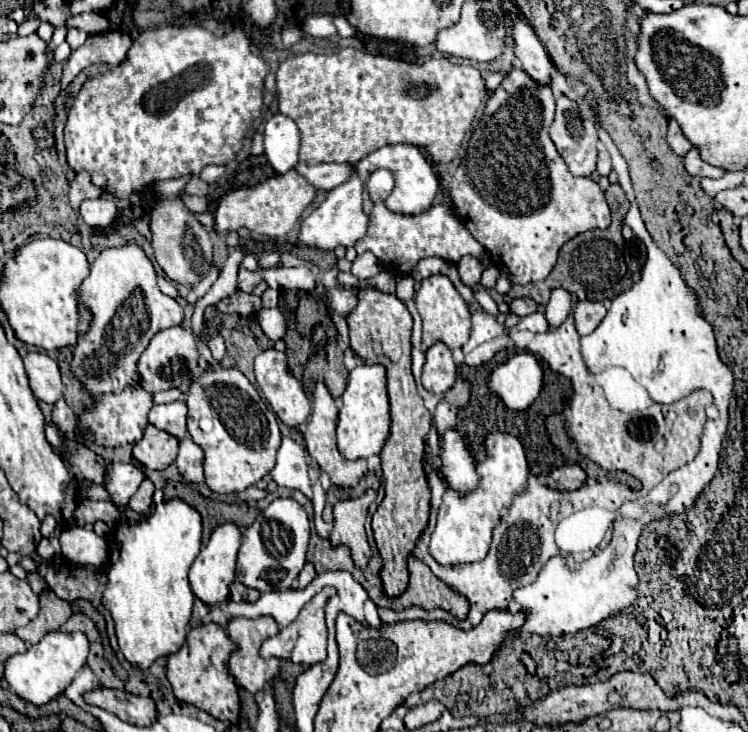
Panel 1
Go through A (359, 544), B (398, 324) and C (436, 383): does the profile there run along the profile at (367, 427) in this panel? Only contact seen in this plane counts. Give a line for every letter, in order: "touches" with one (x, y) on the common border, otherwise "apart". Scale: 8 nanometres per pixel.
A: apart
B: touches (387, 396)
C: apart

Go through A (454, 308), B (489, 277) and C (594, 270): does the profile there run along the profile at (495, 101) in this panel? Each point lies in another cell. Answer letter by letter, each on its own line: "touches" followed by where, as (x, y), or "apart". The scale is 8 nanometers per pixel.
A: apart
B: touches (498, 267)
C: touches (569, 240)

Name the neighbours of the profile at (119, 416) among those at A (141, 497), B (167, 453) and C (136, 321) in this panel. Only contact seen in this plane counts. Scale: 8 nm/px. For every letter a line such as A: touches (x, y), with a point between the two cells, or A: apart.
A: apart
B: touches (142, 434)
C: touches (116, 392)

